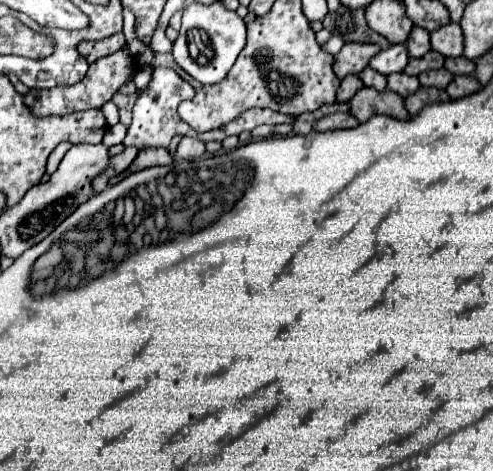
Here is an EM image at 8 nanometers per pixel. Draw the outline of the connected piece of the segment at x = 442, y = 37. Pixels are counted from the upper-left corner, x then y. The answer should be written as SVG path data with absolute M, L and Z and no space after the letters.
M450 22L450 24L442 26L442 28L438 28L436 32L432 32L430 34L430 44L432 44L432 50L440 52L446 58L462 56L464 40L462 40L462 28L460 28L460 24Z

